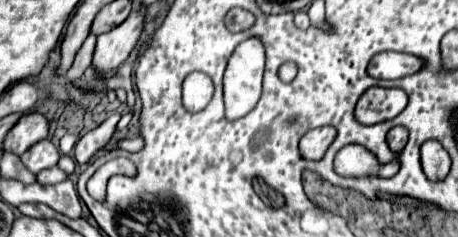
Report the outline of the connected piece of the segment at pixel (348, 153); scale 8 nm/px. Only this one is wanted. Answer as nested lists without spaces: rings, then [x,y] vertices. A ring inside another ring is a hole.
[[[347,146],[335,156],[335,170],[345,176],[367,176],[377,174],[383,178],[391,178],[400,169],[398,160],[387,164],[375,162],[373,154],[369,154],[365,148],[360,146]]]

